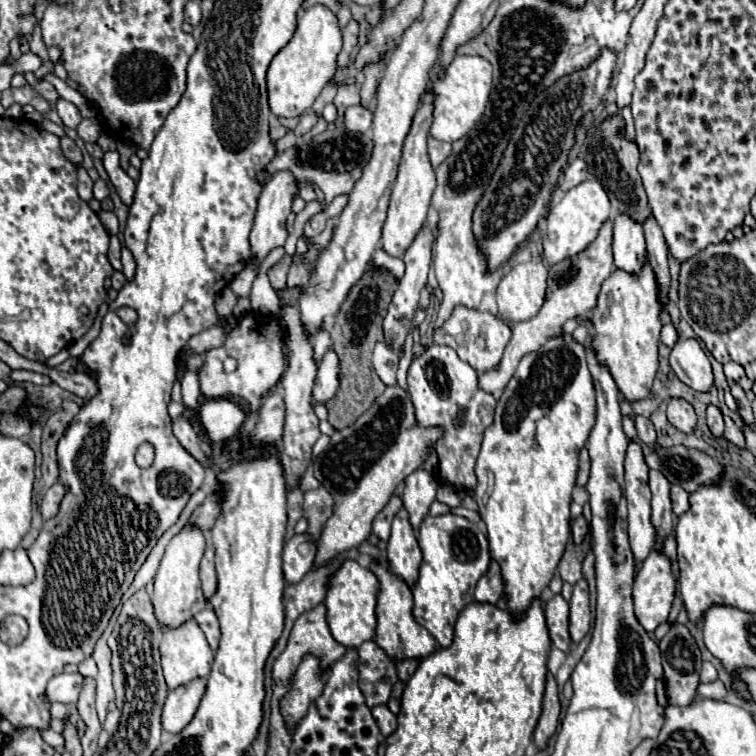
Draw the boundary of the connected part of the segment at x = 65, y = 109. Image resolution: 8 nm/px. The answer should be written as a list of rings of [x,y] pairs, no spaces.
[[[61,98],[57,100],[57,114],[59,114],[59,118],[63,120],[63,126],[65,126],[65,128],[77,128],[79,122],[83,120],[81,114],[79,114],[79,110],[77,110],[71,102],[61,100]]]

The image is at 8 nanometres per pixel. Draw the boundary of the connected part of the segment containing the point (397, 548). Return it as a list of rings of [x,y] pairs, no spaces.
[[[401,508],[393,520],[391,538],[387,542],[387,560],[391,572],[401,578],[409,588],[413,588],[419,576],[421,550],[417,546],[417,536],[407,520],[405,508]]]

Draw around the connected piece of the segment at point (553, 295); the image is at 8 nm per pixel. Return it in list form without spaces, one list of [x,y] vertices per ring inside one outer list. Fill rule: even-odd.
[[[605,220],[605,224],[599,230],[599,236],[577,256],[567,258],[555,266],[549,268],[549,280],[547,280],[547,296],[545,296],[545,304],[541,308],[541,312],[537,316],[533,316],[531,320],[525,322],[517,322],[513,324],[513,336],[505,348],[505,356],[501,360],[501,368],[495,368],[493,372],[485,372],[479,376],[479,384],[481,388],[485,388],[485,392],[499,392],[505,388],[505,384],[509,382],[509,378],[513,376],[519,360],[529,354],[535,352],[537,348],[541,348],[541,344],[545,344],[547,338],[561,334],[561,326],[563,322],[567,322],[569,318],[579,318],[585,316],[589,310],[595,308],[597,304],[597,294],[601,290],[603,280],[607,280],[611,276],[611,272],[615,270],[613,266],[613,252],[611,252],[611,242],[613,242],[613,222]]]

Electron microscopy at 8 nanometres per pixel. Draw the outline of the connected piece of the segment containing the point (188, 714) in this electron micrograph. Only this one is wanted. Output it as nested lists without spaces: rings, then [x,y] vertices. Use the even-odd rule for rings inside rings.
[[[193,680],[193,684],[185,684],[169,692],[161,714],[163,732],[167,734],[181,732],[195,716],[203,692],[205,692],[205,680]]]

